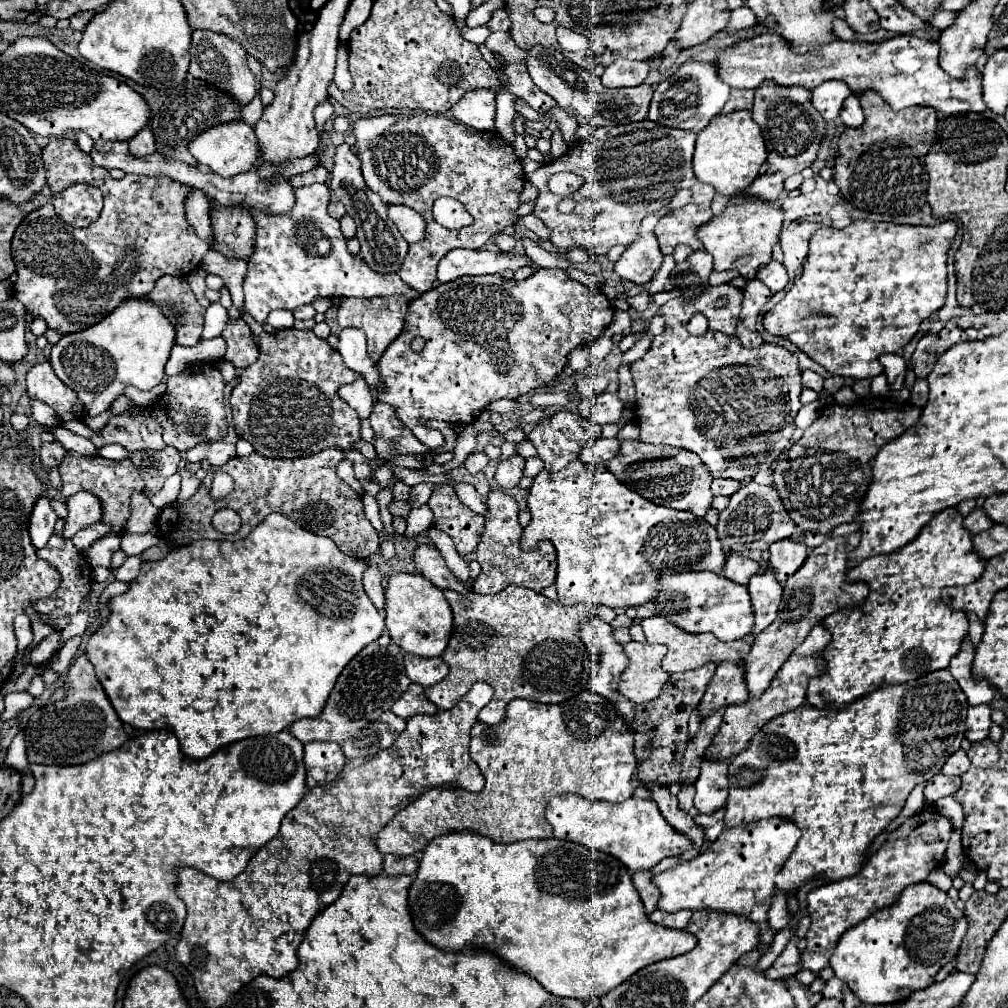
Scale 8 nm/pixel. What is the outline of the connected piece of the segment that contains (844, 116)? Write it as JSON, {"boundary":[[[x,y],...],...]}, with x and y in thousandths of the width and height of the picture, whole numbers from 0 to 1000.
{"boundary":[[[842,95],[836,103],[836,109],[834,109],[834,119],[840,127],[852,127],[856,123],[856,109],[852,105],[852,97],[850,95]]]}

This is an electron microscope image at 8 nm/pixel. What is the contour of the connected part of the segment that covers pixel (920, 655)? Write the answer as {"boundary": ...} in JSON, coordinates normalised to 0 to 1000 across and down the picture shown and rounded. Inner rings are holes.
{"boundary":[[[939,504],[936,508],[932,508],[928,514],[924,514],[924,518],[912,528],[912,532],[908,534],[908,538],[902,538],[896,546],[890,546],[888,550],[876,550],[876,552],[868,552],[868,554],[860,554],[860,558],[852,560],[850,563],[842,565],[840,567],[840,573],[844,577],[860,577],[860,579],[874,579],[870,585],[864,585],[862,591],[860,591],[860,597],[856,597],[854,603],[850,605],[834,605],[832,609],[824,609],[816,615],[818,623],[824,627],[824,637],[818,641],[814,653],[820,655],[820,667],[816,671],[811,671],[811,673],[805,673],[803,677],[803,683],[801,683],[801,698],[807,700],[807,702],[813,702],[813,704],[834,704],[838,698],[842,696],[848,696],[848,692],[856,692],[858,688],[870,685],[872,681],[876,679],[898,679],[898,677],[904,677],[904,675],[910,675],[916,671],[916,667],[928,667],[928,665],[936,665],[941,661],[941,655],[945,651],[951,649],[951,641],[955,637],[955,633],[959,631],[959,625],[961,625],[961,617],[959,617],[959,611],[955,607],[949,607],[949,605],[941,605],[938,599],[934,599],[932,595],[932,585],[938,583],[938,581],[955,581],[955,579],[963,579],[967,577],[977,565],[977,558],[971,554],[971,550],[967,550],[965,546],[965,540],[963,540],[963,532],[959,530],[959,526],[955,524],[955,512],[951,510],[949,504]]]}

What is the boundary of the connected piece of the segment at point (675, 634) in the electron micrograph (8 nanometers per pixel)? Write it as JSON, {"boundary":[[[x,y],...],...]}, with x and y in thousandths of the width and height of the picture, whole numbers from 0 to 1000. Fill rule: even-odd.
{"boundary":[[[646,611],[646,613],[636,615],[636,621],[638,621],[638,627],[640,627],[644,639],[660,639],[664,643],[664,647],[662,647],[662,651],[658,655],[658,665],[662,669],[689,665],[689,663],[695,663],[695,661],[699,661],[703,657],[707,657],[707,659],[735,657],[743,649],[743,645],[745,645],[745,637],[741,637],[741,635],[713,637],[705,629],[682,629],[682,627],[674,625],[672,621],[666,621],[660,613],[654,613],[654,611]]]}

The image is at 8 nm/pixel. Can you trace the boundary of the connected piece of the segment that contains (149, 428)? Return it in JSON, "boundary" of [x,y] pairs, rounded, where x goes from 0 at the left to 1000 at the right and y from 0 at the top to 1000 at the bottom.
{"boundary":[[[132,405],[122,411],[110,413],[102,427],[90,427],[80,417],[63,419],[66,427],[72,431],[88,435],[96,444],[104,440],[120,440],[122,444],[134,446],[162,446],[162,425],[160,421],[146,409],[146,405]]]}

